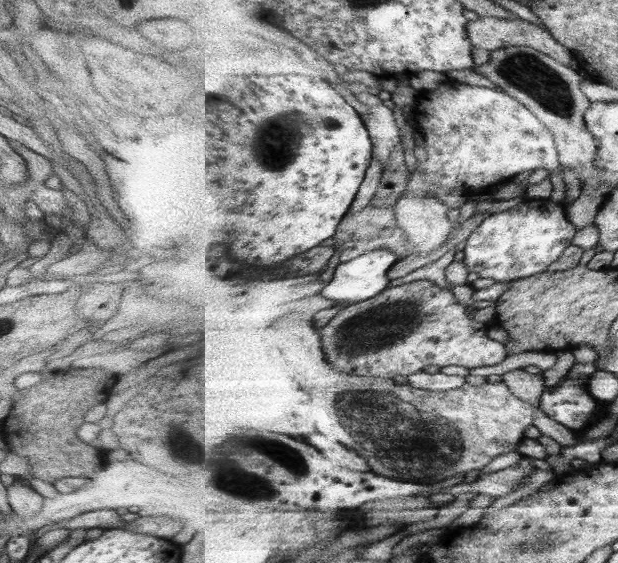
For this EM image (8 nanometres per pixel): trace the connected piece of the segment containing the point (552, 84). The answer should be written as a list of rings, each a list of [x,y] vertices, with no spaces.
[[[508,46],[494,50],[490,61],[475,66],[475,69],[529,107],[556,134],[562,166],[574,168],[577,178],[581,180],[582,191],[587,187],[598,187],[602,181],[602,170],[596,165],[599,145],[597,137],[589,131],[586,118],[594,102],[581,88],[584,77],[579,69],[565,66],[532,46]]]

